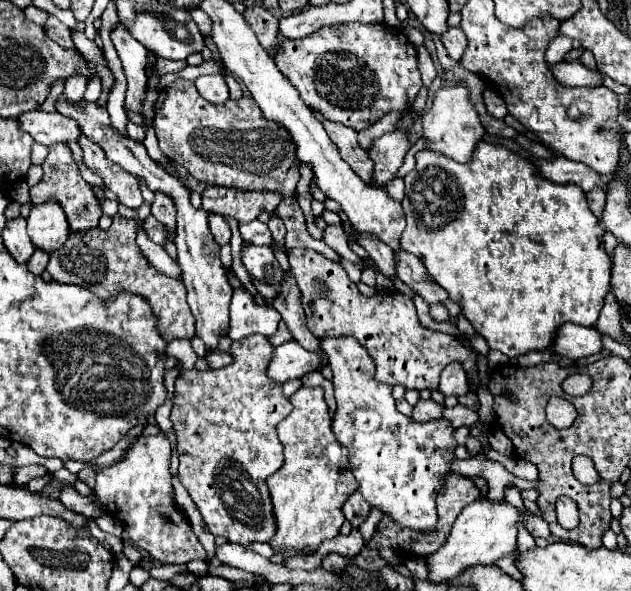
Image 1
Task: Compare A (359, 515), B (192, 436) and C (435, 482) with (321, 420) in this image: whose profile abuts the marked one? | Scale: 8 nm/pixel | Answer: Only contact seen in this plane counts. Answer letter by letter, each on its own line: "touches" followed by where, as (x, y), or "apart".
A: touches (345, 502)
B: touches (277, 470)
C: touches (346, 454)

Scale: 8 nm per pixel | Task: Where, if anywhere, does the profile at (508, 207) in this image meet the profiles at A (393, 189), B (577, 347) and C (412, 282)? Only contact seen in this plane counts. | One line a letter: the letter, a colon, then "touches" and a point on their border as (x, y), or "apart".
A: touches (404, 190)
B: touches (570, 324)
C: touches (426, 270)

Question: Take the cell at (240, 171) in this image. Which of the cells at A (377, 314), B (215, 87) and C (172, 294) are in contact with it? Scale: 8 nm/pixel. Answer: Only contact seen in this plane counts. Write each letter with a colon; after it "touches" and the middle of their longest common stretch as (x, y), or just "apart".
A: touches (301, 247)
B: touches (206, 99)
C: apart

